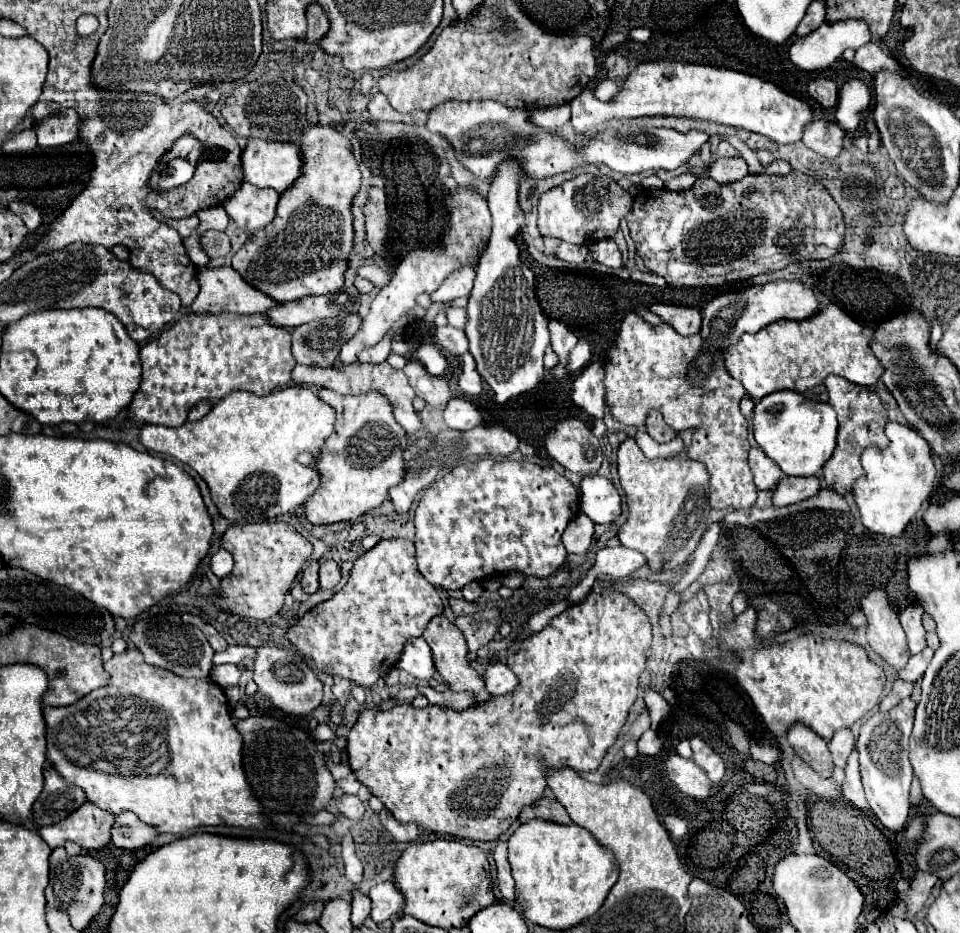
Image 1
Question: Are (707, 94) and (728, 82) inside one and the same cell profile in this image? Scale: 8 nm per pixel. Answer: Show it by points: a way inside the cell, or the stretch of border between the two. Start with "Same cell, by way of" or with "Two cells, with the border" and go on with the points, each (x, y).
Same cell, by way of (717, 87)

